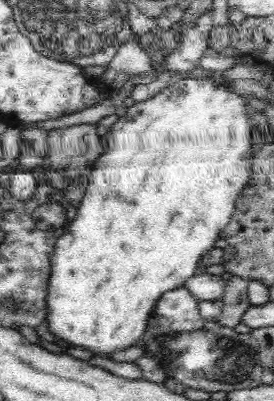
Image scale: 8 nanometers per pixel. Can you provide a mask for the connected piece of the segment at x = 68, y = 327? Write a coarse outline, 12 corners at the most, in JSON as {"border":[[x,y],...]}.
{"border":[[183,79],[101,133],[45,298],[141,344],[248,181],[246,98]]}

